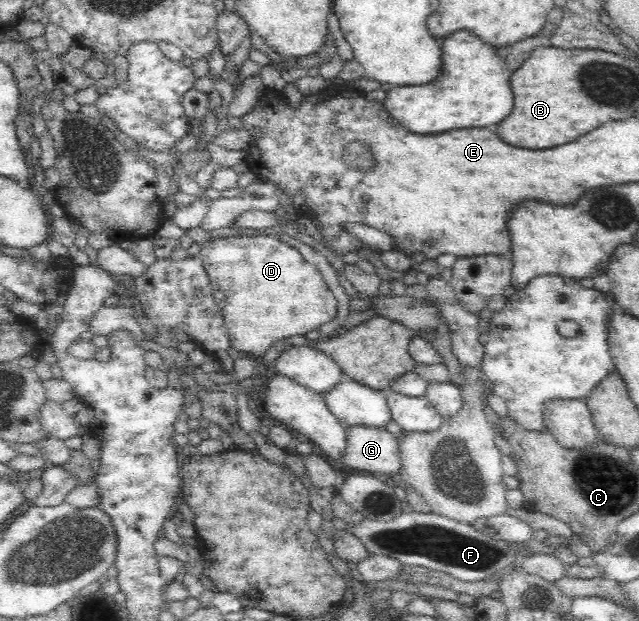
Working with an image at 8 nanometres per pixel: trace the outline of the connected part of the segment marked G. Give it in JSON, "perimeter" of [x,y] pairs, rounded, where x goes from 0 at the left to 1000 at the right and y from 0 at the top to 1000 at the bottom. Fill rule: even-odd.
{"perimeter":[[[557,684],[541,688],[541,699],[545,699],[545,720],[541,720],[541,726],[532,739],[531,746],[535,746],[535,749],[545,749],[545,752],[554,752],[554,755],[563,755],[563,758],[576,758],[576,762],[604,773],[613,762],[623,762],[629,755],[623,707],[607,692]]]}

